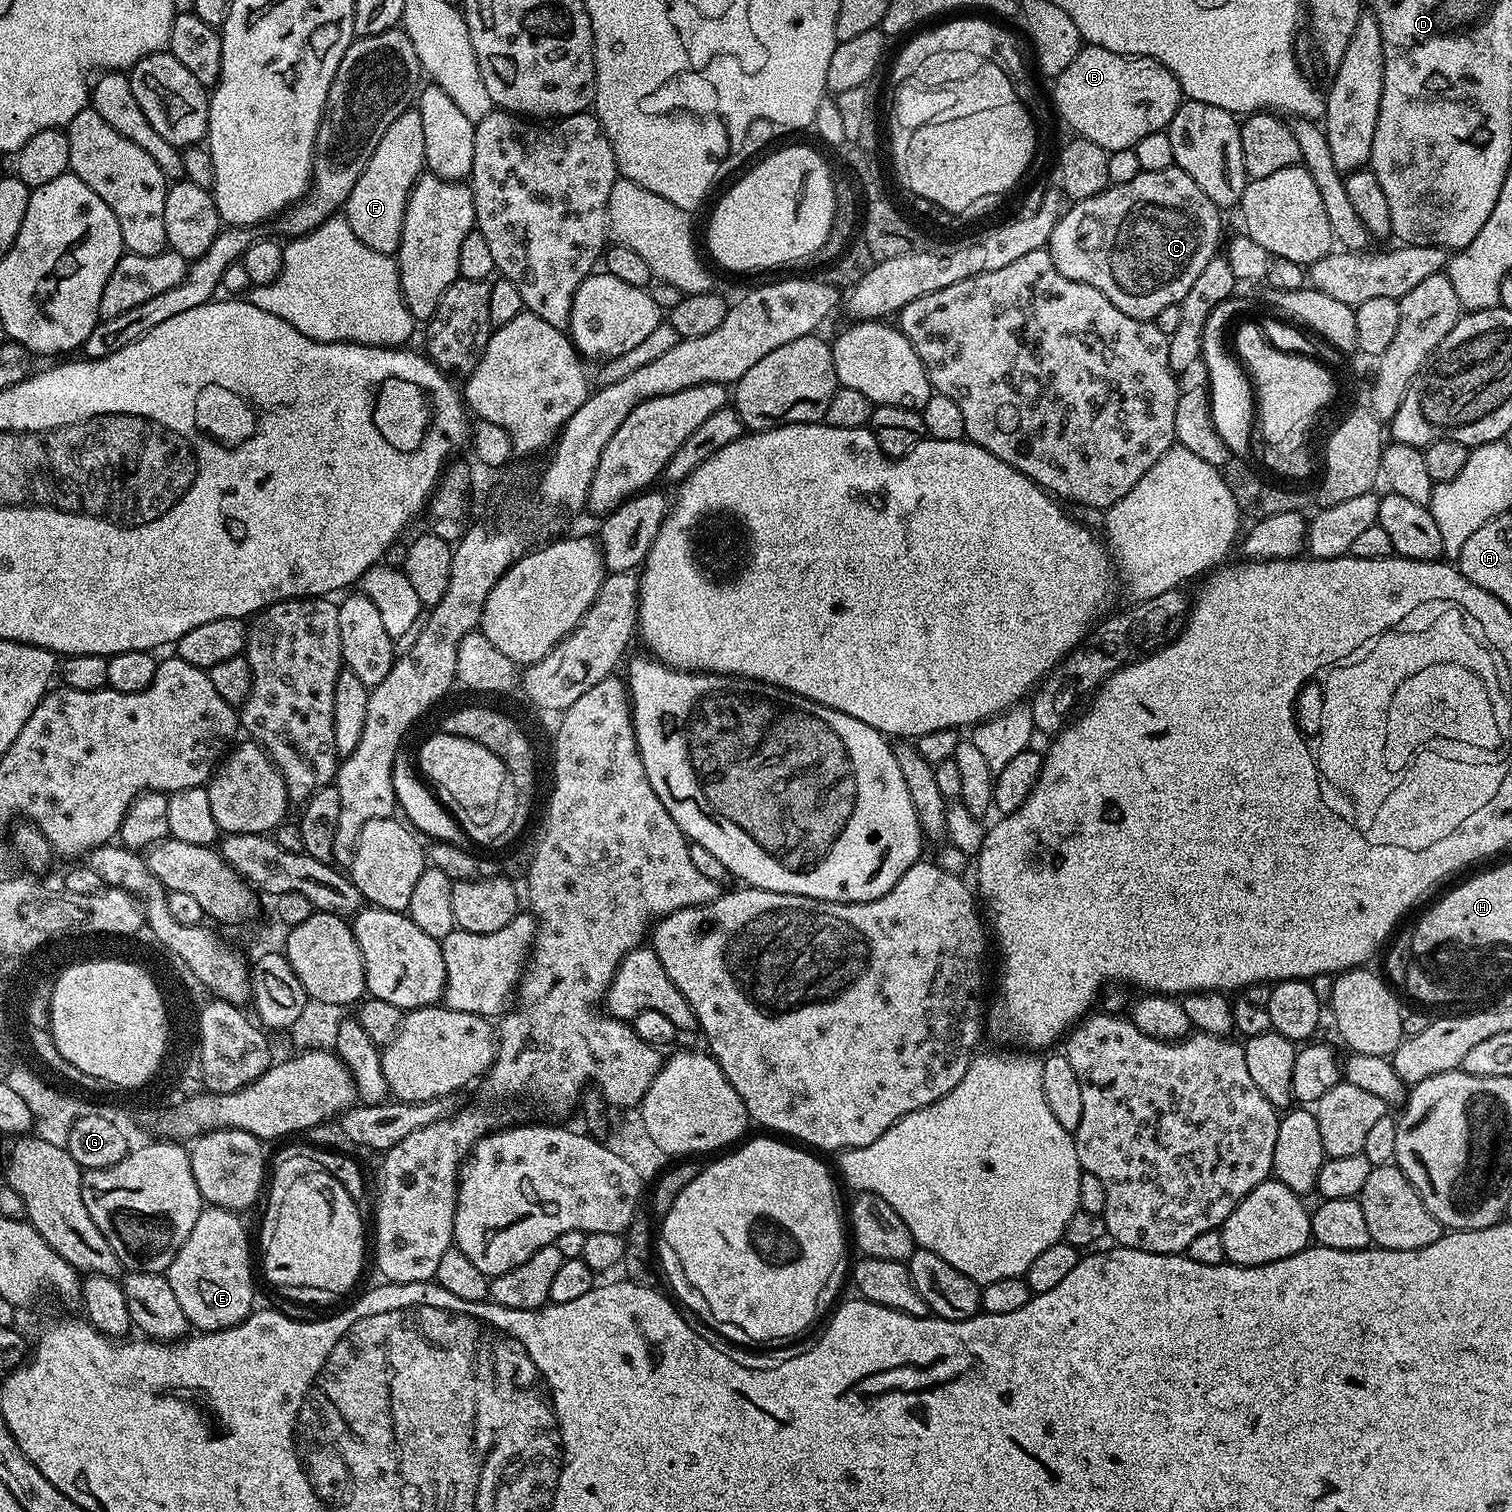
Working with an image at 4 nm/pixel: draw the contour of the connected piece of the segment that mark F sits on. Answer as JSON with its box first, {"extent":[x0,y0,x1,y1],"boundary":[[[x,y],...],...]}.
{"extent":[342,110,425,256],"boundary":[[[416,110],[403,112],[398,118],[394,118],[394,122],[390,122],[386,129],[386,134],[382,134],[382,142],[374,146],[370,162],[366,162],[358,182],[354,182],[354,190],[350,190],[342,209],[343,215],[350,222],[350,230],[354,230],[354,234],[358,234],[358,238],[366,242],[370,250],[378,250],[387,256],[400,251],[406,202],[412,187],[425,171],[425,154],[422,118]]]}

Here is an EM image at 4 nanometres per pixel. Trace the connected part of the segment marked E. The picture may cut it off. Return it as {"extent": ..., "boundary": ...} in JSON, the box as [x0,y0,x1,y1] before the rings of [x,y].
{"extent":[166,1207,254,1332],"boundary":[[[205,1207],[198,1218],[198,1222],[194,1222],[194,1230],[190,1230],[190,1238],[186,1238],[186,1242],[182,1242],[182,1246],[178,1250],[174,1262],[170,1262],[166,1273],[170,1290],[174,1290],[174,1298],[178,1298],[178,1306],[182,1306],[182,1314],[186,1314],[189,1325],[200,1332],[217,1332],[223,1328],[241,1324],[241,1322],[248,1319],[254,1311],[254,1305],[252,1305],[252,1264],[254,1268],[254,1260],[253,1257],[252,1260],[248,1257],[248,1232],[244,1229],[243,1222],[236,1216],[239,1215],[237,1215],[235,1211],[226,1208]]]}

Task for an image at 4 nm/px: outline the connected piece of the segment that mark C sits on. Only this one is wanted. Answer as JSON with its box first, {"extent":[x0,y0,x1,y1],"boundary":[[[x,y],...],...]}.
{"extent":[1046,166,1221,321],"boundary":[[[1175,166],[1166,170],[1140,172],[1138,178],[1130,178],[1130,182],[1111,185],[1105,192],[1094,194],[1094,198],[1075,201],[1071,207],[1061,215],[1060,220],[1054,226],[1054,234],[1050,234],[1046,249],[1054,266],[1058,268],[1058,274],[1062,274],[1074,282],[1086,282],[1086,286],[1094,286],[1094,290],[1102,290],[1102,294],[1106,294],[1106,298],[1110,298],[1110,302],[1114,302],[1114,306],[1118,306],[1118,310],[1122,310],[1122,314],[1135,320],[1155,321],[1156,316],[1162,314],[1162,310],[1166,310],[1166,306],[1180,304],[1182,298],[1186,298],[1186,293],[1190,291],[1190,286],[1194,286],[1198,274],[1202,274],[1206,262],[1210,262],[1218,255],[1219,248],[1216,247],[1220,244],[1221,209],[1217,208],[1214,202],[1210,202],[1210,198],[1206,198],[1206,194],[1202,194],[1202,190],[1198,190],[1198,182],[1194,182],[1194,178],[1190,178],[1190,174],[1186,174],[1181,168]]]}

